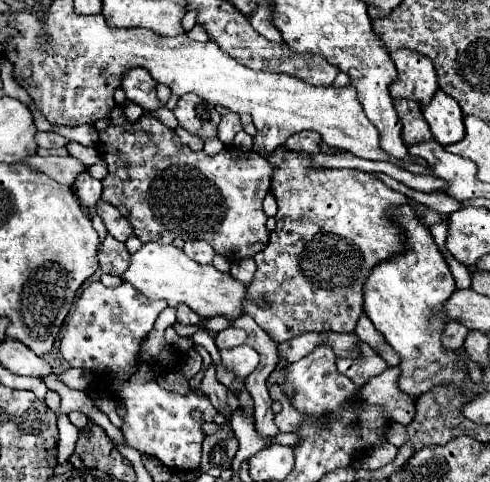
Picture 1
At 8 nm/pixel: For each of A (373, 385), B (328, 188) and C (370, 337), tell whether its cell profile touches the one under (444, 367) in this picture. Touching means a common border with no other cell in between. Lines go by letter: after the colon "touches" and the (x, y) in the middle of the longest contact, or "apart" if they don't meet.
A: touches (399, 388)
B: touches (393, 256)
C: touches (383, 337)

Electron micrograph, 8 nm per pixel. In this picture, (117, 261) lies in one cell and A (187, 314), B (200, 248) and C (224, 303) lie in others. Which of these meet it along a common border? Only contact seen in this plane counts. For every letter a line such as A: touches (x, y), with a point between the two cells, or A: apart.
A: apart
B: apart
C: touches (127, 264)

